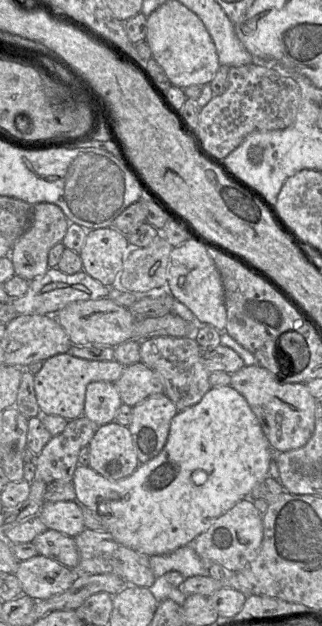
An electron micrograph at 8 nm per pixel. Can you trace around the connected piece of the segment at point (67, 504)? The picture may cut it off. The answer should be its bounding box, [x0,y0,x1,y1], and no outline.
[38,501,86,538]

